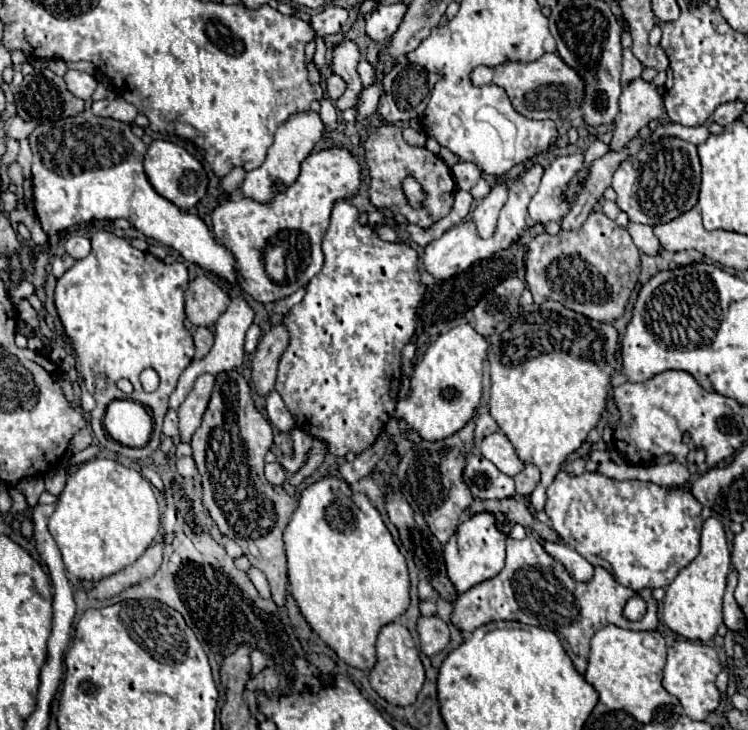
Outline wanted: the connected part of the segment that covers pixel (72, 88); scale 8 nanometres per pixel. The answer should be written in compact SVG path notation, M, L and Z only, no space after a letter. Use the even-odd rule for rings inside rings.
M69 70L65 74L65 82L67 82L69 92L81 100L89 100L97 88L97 80L91 74L81 72L81 70Z

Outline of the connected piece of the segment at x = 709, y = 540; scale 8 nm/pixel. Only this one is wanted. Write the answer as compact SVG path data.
M711 516L703 524L699 556L689 566L685 566L665 590L665 598L663 598L665 624L687 640L709 642L717 634L719 624L723 622L721 604L723 604L723 592L725 592L725 580L729 568L731 568L731 560L729 560L729 548L727 548L723 524Z

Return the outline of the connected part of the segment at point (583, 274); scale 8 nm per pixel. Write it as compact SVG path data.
M595 210L589 214L585 224L581 226L581 230L559 232L557 236L543 232L543 234L535 236L527 250L525 268L527 268L527 272L525 272L527 286L537 304L541 304L545 300L557 300L565 308L585 314L587 318L593 318L599 322L613 322L623 316L629 296L637 286L637 280L641 274L641 250L633 244L631 236L625 228L617 226L603 212Z

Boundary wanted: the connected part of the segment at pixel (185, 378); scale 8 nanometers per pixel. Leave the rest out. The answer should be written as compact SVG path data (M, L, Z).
M233 296L231 298L231 304L227 308L225 314L221 314L217 326L215 326L215 346L211 348L211 352L203 358L203 360L193 360L185 372L179 376L179 382L177 382L177 388L173 390L173 394L169 396L169 408L171 410L177 410L181 406L181 402L187 398L187 394L191 392L195 380L203 374L203 372L209 372L209 374L219 374L219 372L227 372L227 370L233 370L237 366L241 366L243 362L243 354L245 354L245 334L249 330L249 326L253 324L253 310L251 306L241 298L241 296Z

